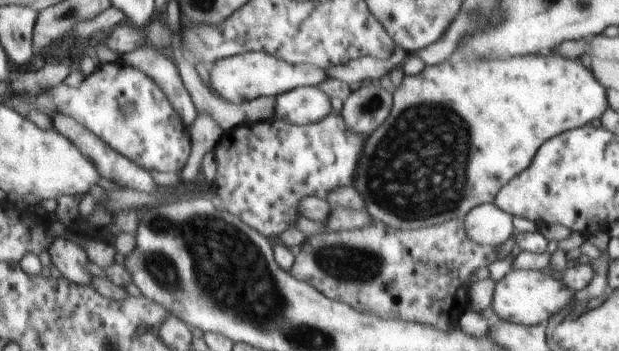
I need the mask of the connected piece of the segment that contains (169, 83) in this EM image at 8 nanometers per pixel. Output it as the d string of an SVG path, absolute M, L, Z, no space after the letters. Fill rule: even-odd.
M144 44L131 53L124 54L121 60L146 72L164 90L174 110L182 118L184 126L188 129L194 126L198 118L198 108L190 96L190 91L184 86L184 79L178 66L171 65L171 55L164 50Z

